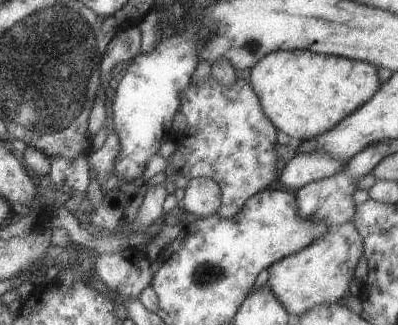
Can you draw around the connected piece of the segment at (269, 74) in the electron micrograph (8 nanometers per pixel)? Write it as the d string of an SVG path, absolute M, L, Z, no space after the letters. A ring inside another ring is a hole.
M278 50L267 53L249 69L249 84L258 96L264 115L278 131L288 135L292 143L330 129L366 103L381 86L376 66L371 63L308 50Z

